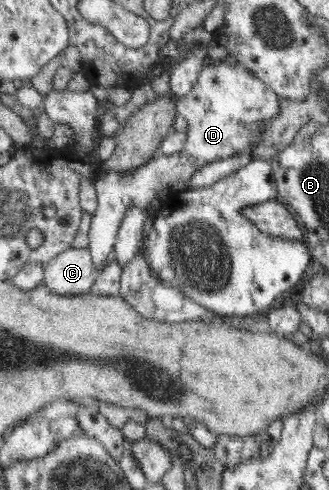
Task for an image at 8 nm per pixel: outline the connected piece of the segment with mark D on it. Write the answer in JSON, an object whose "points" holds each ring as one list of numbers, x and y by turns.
{"points":[[223,61,204,65,195,85,192,85,191,91,186,96,177,99,175,103,175,110,189,124,186,132,187,141,181,152,171,153,170,156,154,155,151,161,124,172,111,172,111,170,103,172,100,168,96,170,94,185,95,191,97,191,98,204,88,231,88,248,95,267,101,269,105,265,107,257,113,251,117,241,118,229,125,213,127,213,127,209,135,206,144,210,147,204,151,203,162,190,176,189,179,183,187,183,188,178,202,165,243,152,249,152,249,155,252,156,252,149,260,142,262,125,278,114,279,104,280,97,275,91,251,73,251,70,243,64,239,64,237,61,231,64]]}

